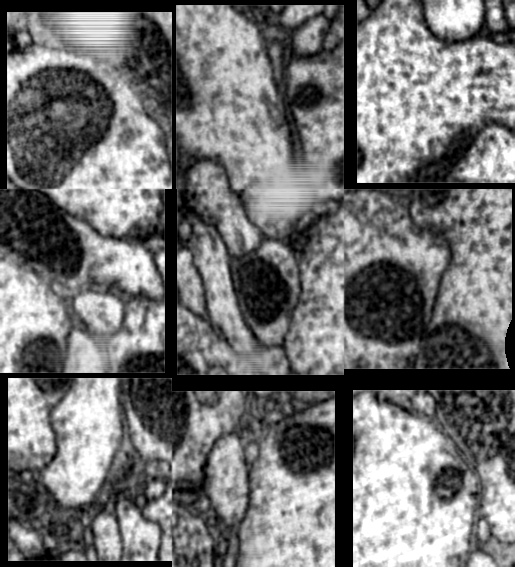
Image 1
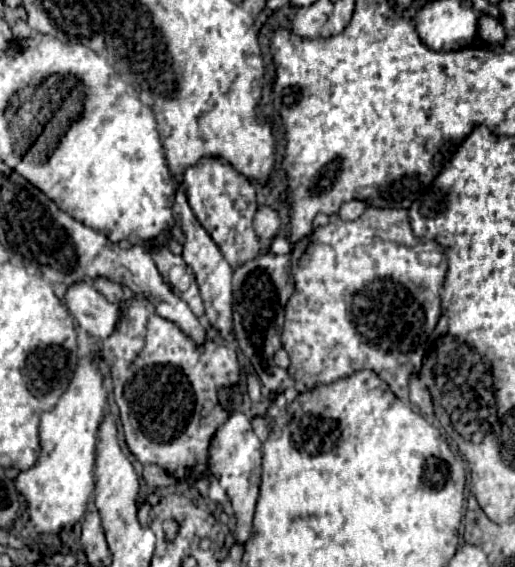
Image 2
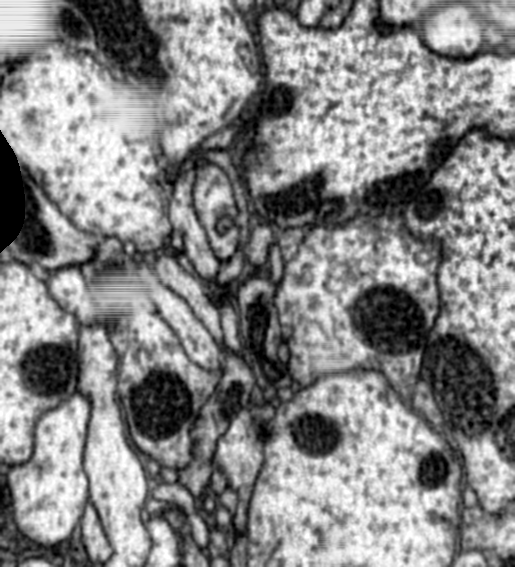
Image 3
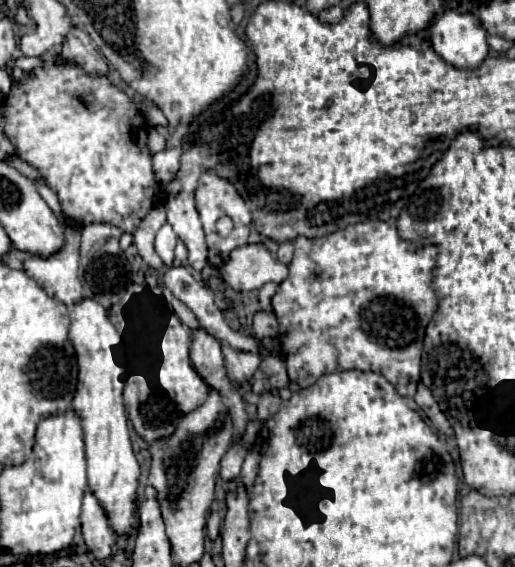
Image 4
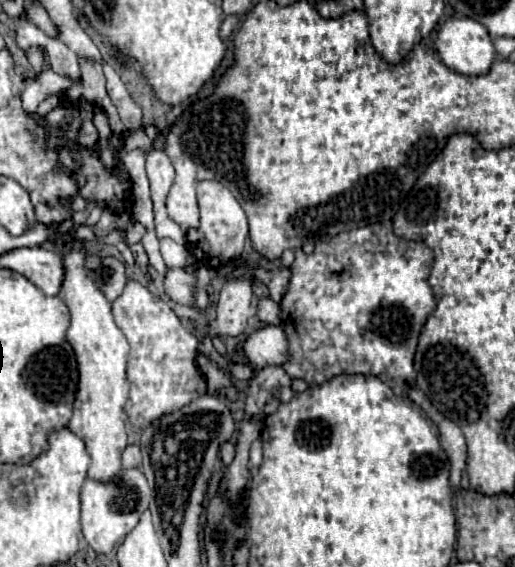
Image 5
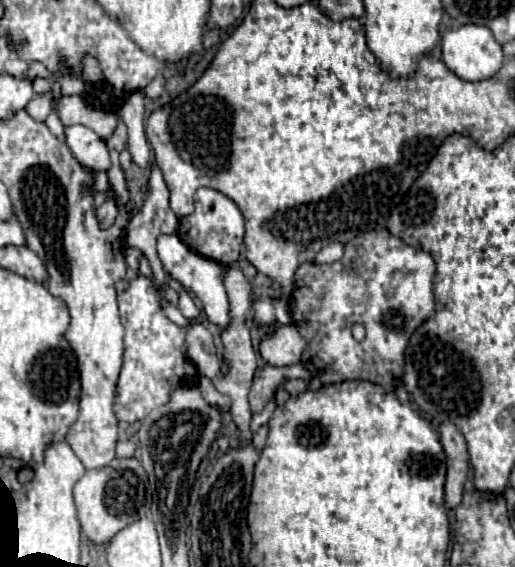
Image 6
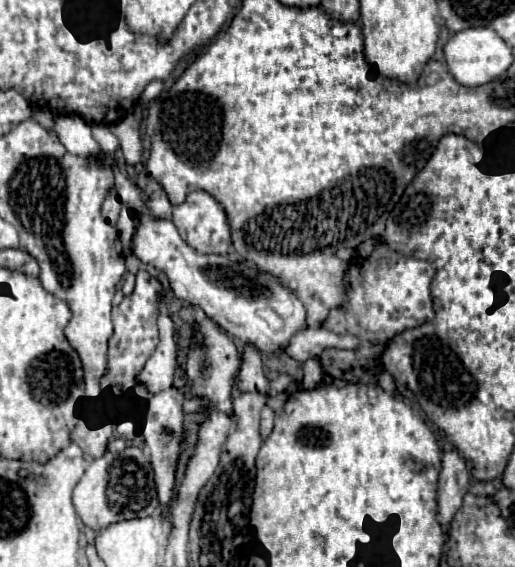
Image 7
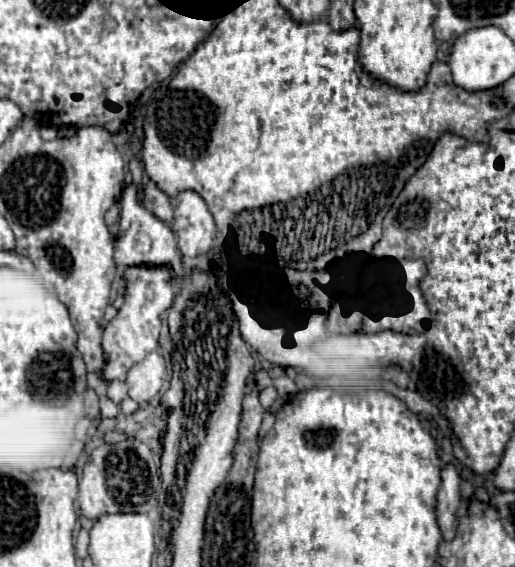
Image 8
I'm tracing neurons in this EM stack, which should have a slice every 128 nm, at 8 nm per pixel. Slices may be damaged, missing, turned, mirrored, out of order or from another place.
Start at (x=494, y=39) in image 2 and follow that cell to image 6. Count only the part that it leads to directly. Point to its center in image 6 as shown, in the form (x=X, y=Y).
(x=514, y=48)

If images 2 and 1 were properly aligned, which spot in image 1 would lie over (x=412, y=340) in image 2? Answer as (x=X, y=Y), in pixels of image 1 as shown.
(x=409, y=331)

